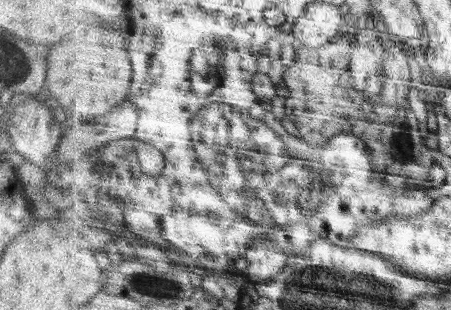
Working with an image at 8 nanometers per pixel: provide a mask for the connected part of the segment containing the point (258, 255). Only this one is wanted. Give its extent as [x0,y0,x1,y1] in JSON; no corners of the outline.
[246,247,289,283]

